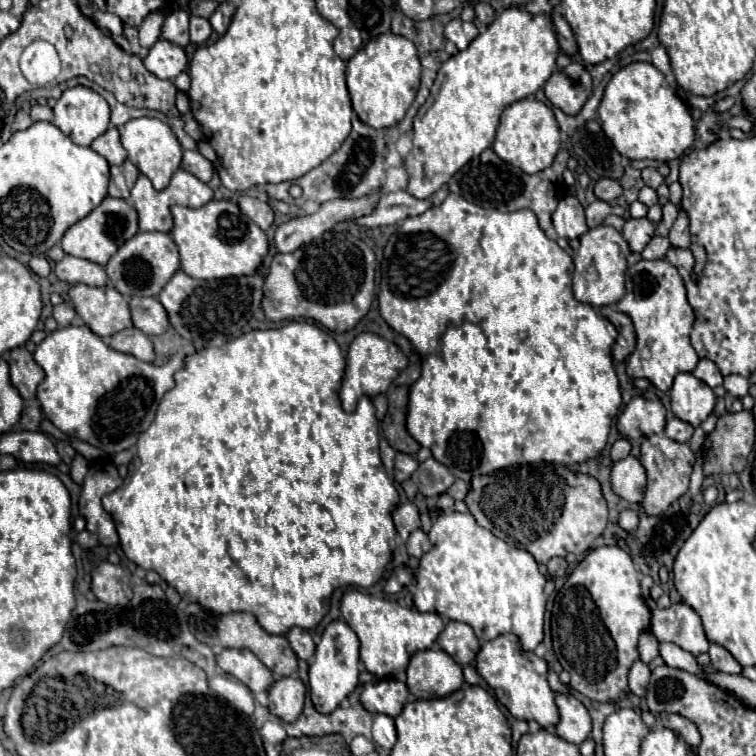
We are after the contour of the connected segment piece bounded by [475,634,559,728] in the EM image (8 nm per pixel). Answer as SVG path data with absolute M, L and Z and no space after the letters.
M501 634L495 640L483 642L477 658L475 668L479 676L489 684L489 688L495 692L497 700L515 716L521 720L537 720L543 728L553 728L559 720L559 710L555 710L555 702L551 702L553 694L547 684L547 662L543 658L535 656L535 662L521 650L519 638L515 634Z

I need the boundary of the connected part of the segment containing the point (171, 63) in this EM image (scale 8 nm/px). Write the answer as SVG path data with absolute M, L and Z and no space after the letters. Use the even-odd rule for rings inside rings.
M159 40L153 44L153 48L149 50L143 64L157 78L173 80L187 68L187 56L181 46Z

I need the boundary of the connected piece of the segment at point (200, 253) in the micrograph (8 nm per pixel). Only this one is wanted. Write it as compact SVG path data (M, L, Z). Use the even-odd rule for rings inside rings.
M211 200L201 208L171 206L173 230L171 238L179 248L181 270L191 278L213 280L229 276L253 274L261 260L267 256L269 244L265 232L249 220L237 204L229 200Z

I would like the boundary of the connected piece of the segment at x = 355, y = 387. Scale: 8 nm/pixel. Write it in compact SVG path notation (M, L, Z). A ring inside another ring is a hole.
M363 332L359 334L347 352L347 368L345 368L345 376L343 382L339 386L339 400L343 404L345 412L353 412L355 402L361 396L377 396L379 392L385 392L389 388L389 384L393 382L393 378L407 366L407 358L403 356L403 352L387 338L373 334L373 332Z

